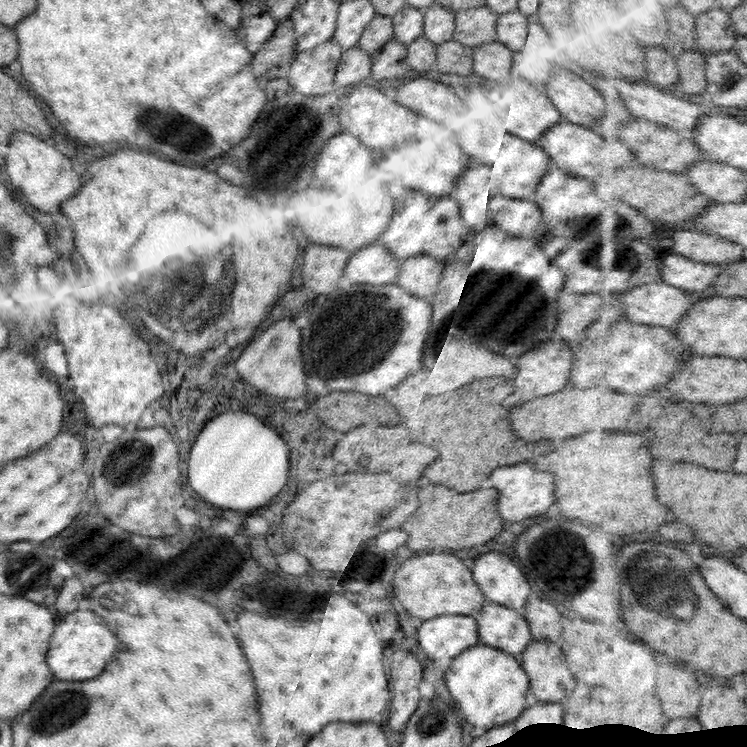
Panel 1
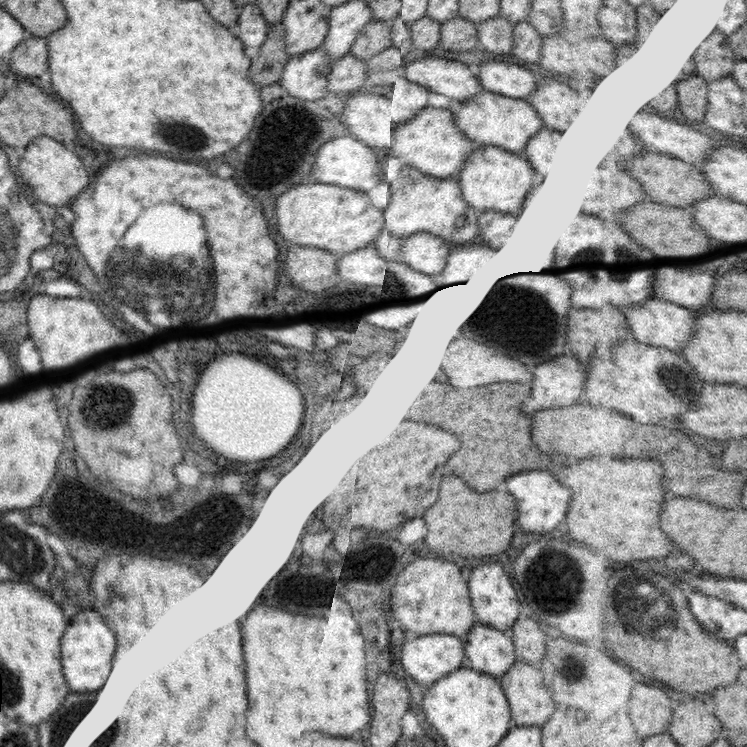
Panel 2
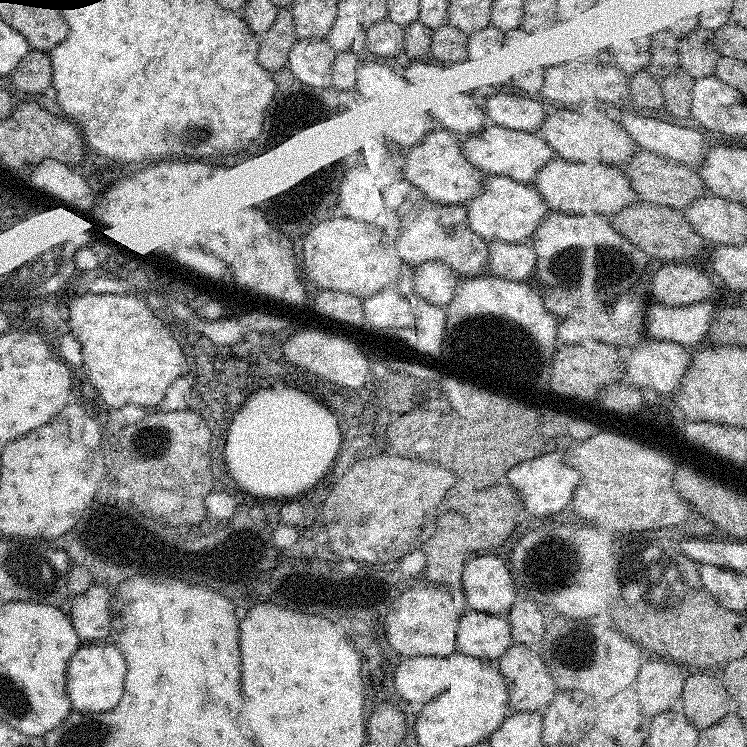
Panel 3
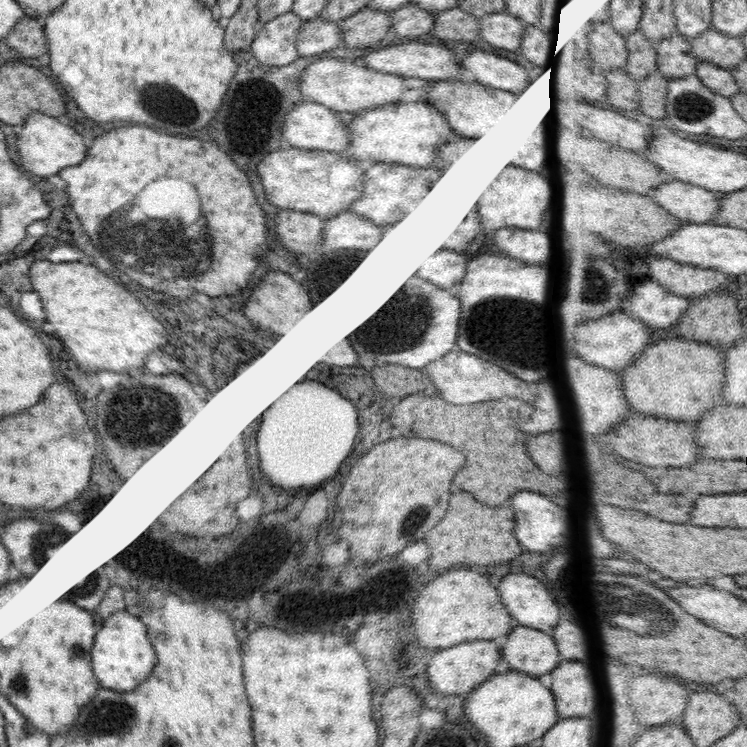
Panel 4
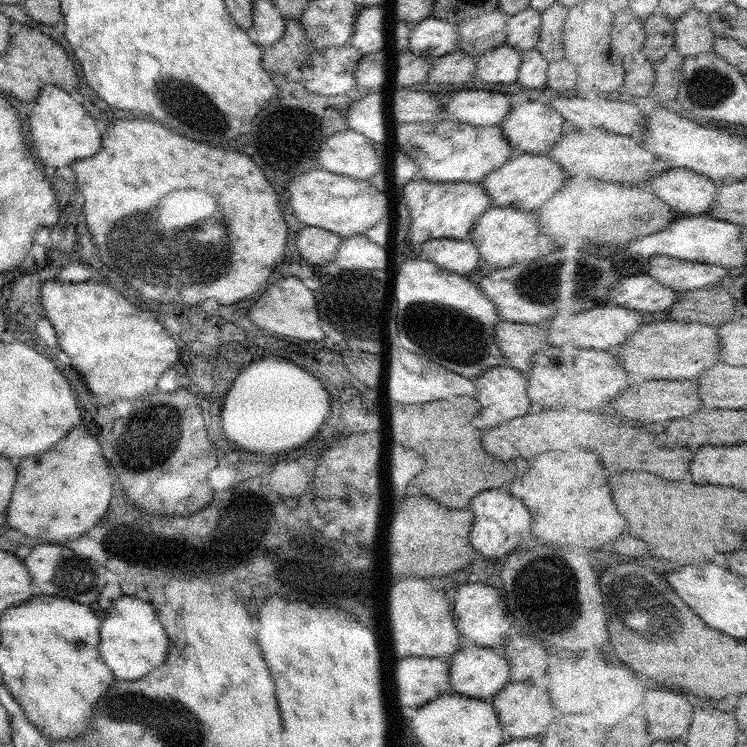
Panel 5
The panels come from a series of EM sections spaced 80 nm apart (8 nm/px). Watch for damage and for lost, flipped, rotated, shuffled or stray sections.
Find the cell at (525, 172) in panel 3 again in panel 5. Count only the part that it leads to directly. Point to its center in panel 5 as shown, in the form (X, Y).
(449, 154)

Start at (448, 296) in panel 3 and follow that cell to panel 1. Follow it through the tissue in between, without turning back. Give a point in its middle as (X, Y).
(422, 278)

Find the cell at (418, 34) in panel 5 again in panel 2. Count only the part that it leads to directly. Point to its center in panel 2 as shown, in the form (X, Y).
(443, 2)

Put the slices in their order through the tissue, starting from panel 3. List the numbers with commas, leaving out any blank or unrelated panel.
3, 2, 1, 4, 5

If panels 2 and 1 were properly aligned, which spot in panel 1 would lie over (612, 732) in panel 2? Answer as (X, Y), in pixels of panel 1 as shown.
(635, 712)

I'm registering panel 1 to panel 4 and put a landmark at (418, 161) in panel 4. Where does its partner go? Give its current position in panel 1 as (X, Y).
(430, 189)

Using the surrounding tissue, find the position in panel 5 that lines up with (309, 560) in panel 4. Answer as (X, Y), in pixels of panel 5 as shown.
(300, 525)

